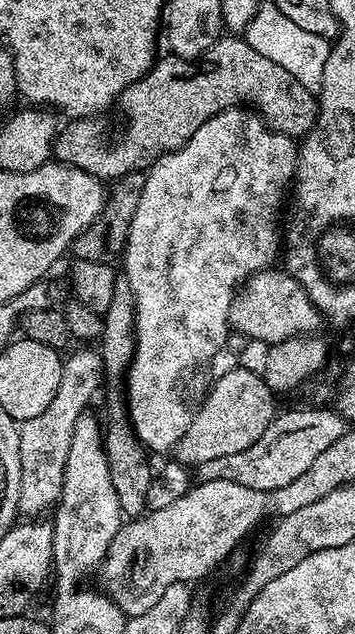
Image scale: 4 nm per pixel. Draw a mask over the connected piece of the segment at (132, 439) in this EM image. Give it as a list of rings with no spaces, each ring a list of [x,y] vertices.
[[[116,276],[113,300],[109,303],[107,312],[103,314],[103,336],[97,348],[103,360],[105,393],[107,389],[107,421],[105,417],[103,450],[109,463],[109,475],[113,478],[113,491],[117,491],[117,503],[124,518],[134,519],[148,512],[147,500],[153,464],[151,465],[149,450],[140,441],[127,411],[124,385],[127,369],[135,359],[135,296],[126,276]]]

